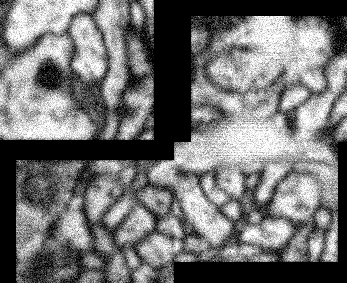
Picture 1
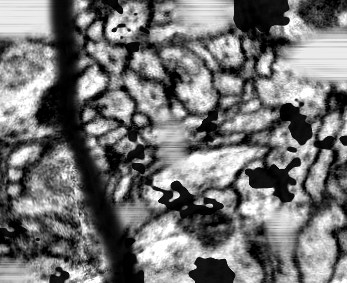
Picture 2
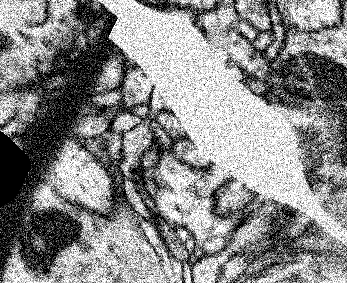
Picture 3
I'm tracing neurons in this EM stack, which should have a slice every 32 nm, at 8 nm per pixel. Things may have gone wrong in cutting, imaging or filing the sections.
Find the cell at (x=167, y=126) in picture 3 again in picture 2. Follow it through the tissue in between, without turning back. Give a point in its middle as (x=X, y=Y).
(x=101, y=126)

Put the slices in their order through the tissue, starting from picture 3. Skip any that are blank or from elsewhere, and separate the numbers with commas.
3, 2, 1

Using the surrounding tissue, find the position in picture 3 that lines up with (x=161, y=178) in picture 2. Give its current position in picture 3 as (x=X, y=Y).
(x=92, y=171)

